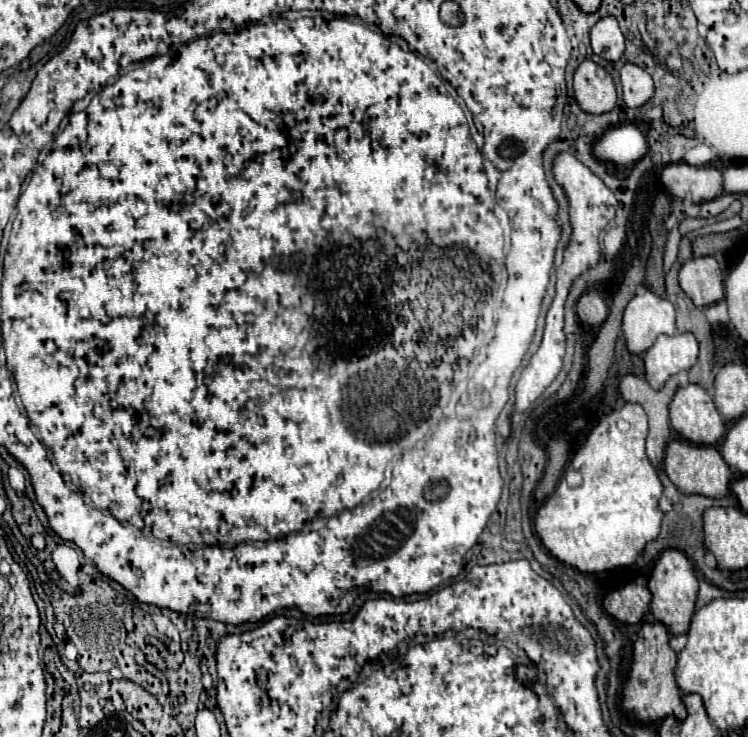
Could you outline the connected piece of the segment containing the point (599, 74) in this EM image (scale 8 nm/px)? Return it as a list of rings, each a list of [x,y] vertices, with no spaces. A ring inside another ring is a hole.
[[[584,60],[574,72],[574,96],[588,114],[604,114],[616,106],[616,86],[612,76],[592,60]]]

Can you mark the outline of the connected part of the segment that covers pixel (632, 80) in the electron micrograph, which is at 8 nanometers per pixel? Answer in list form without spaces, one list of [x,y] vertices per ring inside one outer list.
[[[626,62],[620,70],[620,84],[624,92],[624,102],[630,108],[638,108],[646,104],[654,94],[652,76],[644,68],[630,62]]]

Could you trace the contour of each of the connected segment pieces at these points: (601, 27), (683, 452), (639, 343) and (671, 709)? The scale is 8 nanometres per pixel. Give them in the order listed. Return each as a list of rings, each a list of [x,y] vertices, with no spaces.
[[[612,16],[598,20],[598,24],[590,32],[590,40],[592,40],[594,54],[602,56],[604,60],[616,62],[624,54],[624,36],[618,28],[616,18]]]
[[[672,440],[666,448],[666,458],[664,458],[666,474],[684,490],[686,494],[704,494],[708,498],[724,498],[730,492],[730,480],[732,480],[732,470],[724,462],[720,450],[716,446],[700,446],[700,444],[688,444],[684,440]]]
[[[650,290],[636,294],[624,310],[624,342],[630,354],[642,356],[660,334],[676,334],[676,308]]]
[[[644,624],[638,632],[638,640],[634,642],[634,662],[630,670],[630,680],[624,688],[624,710],[634,714],[638,720],[660,720],[666,716],[676,716],[680,720],[686,718],[686,708],[682,702],[682,692],[674,680],[676,670],[676,652],[668,644],[668,630],[664,624]]]

